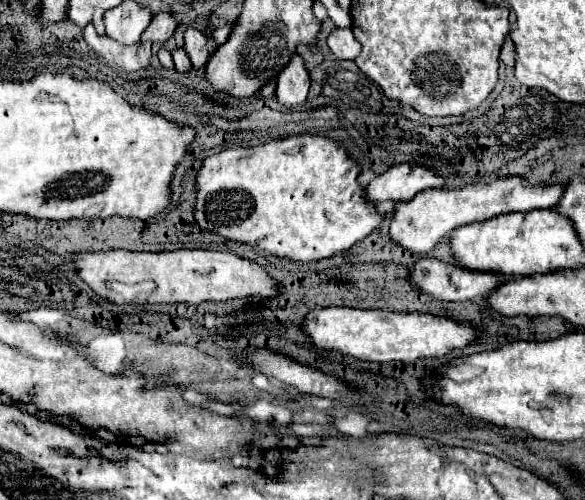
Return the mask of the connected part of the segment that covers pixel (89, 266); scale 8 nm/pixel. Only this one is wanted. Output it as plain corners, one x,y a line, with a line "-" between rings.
177,249
177,251
95,251
75,253
75,273
85,281
99,297
113,305
127,303
203,303
203,301
227,301
249,295
273,297
277,283
257,265
233,253
217,253
203,249

